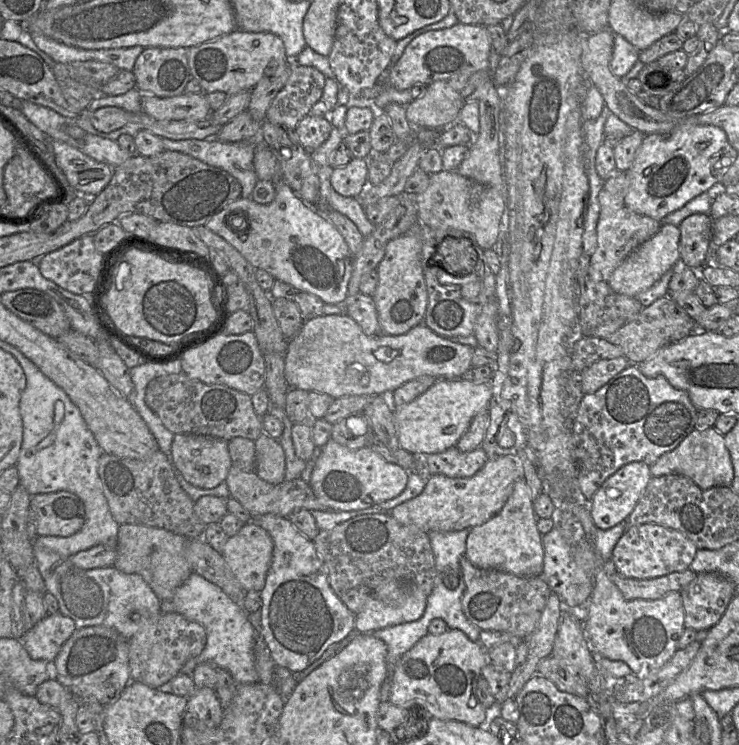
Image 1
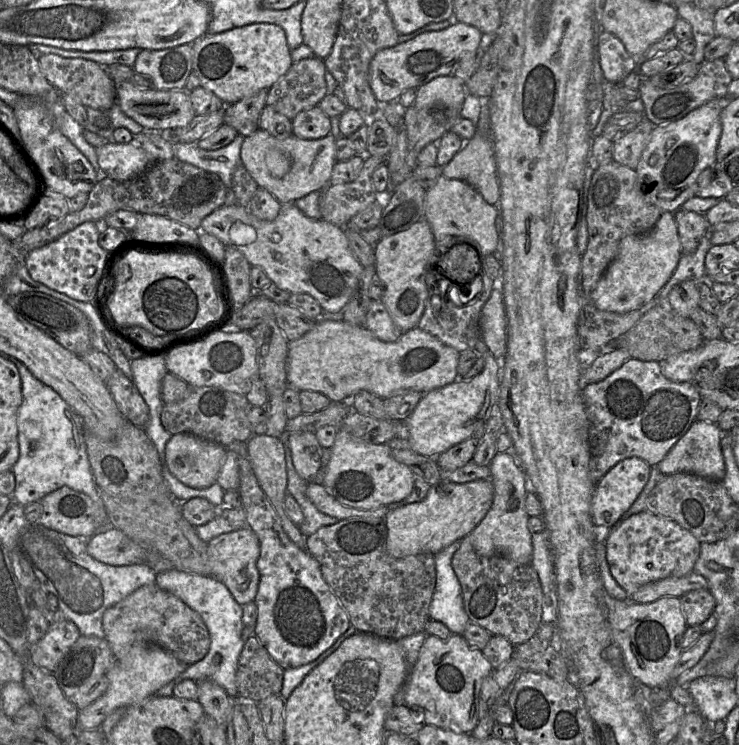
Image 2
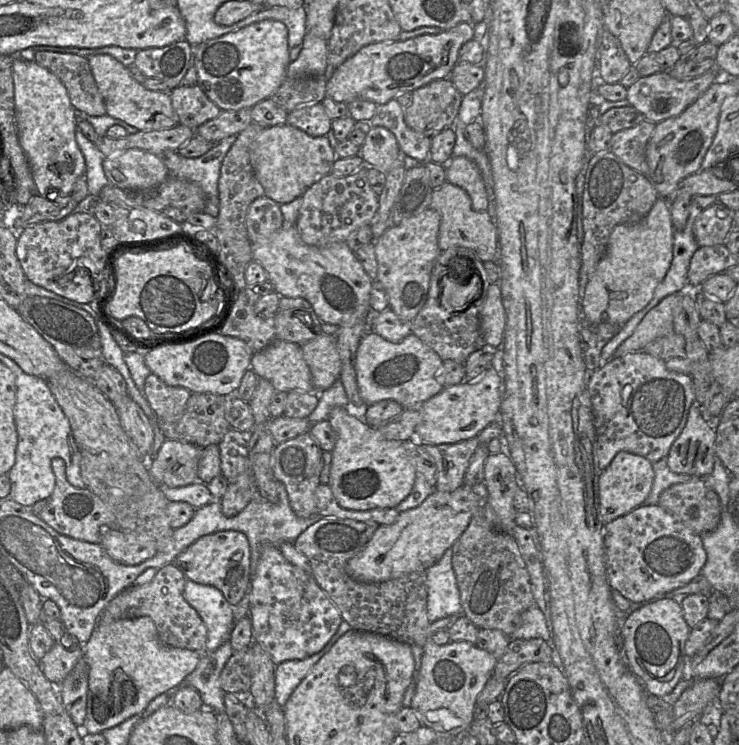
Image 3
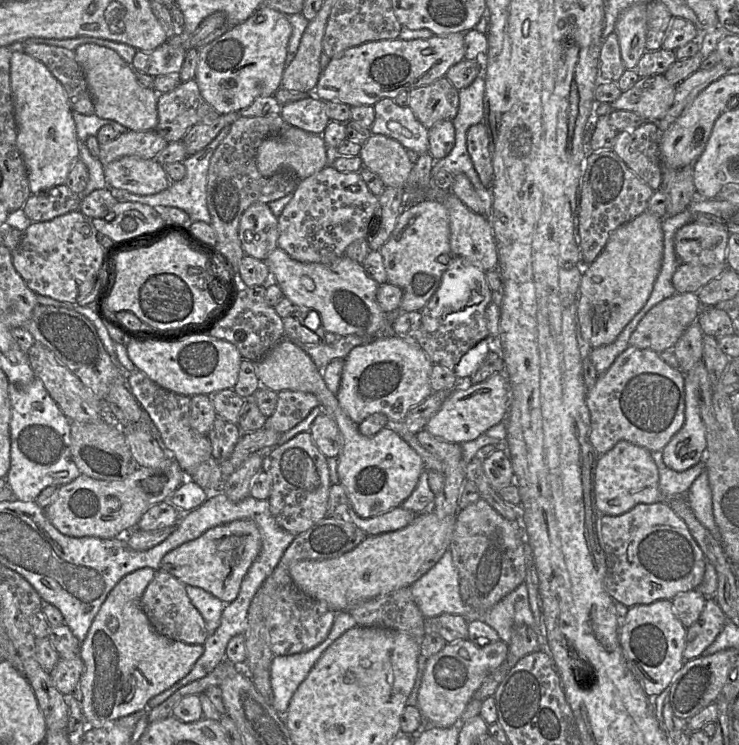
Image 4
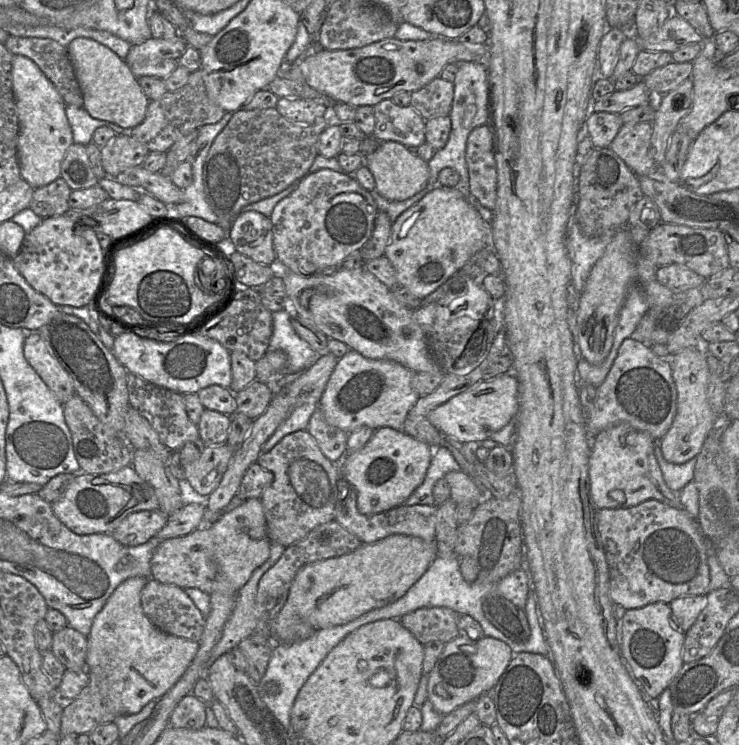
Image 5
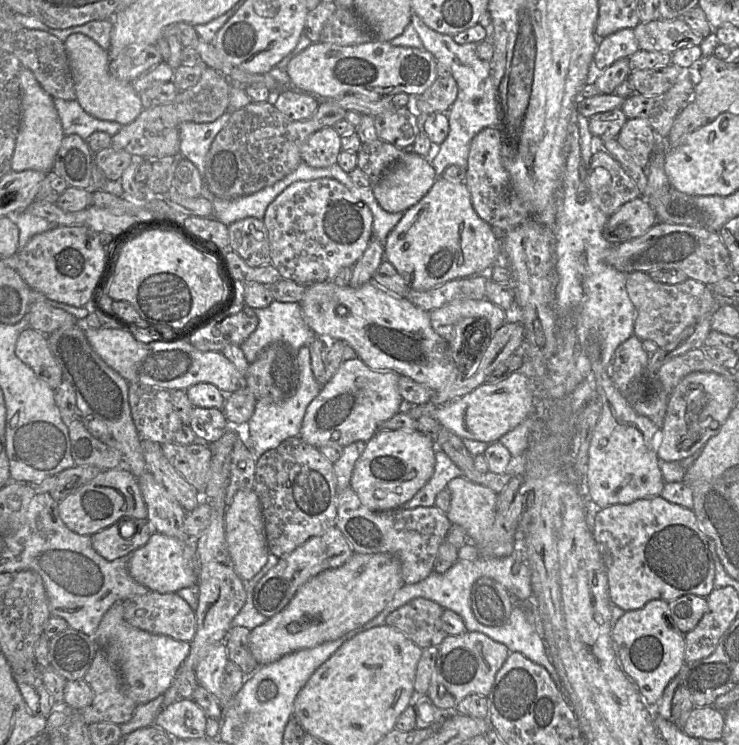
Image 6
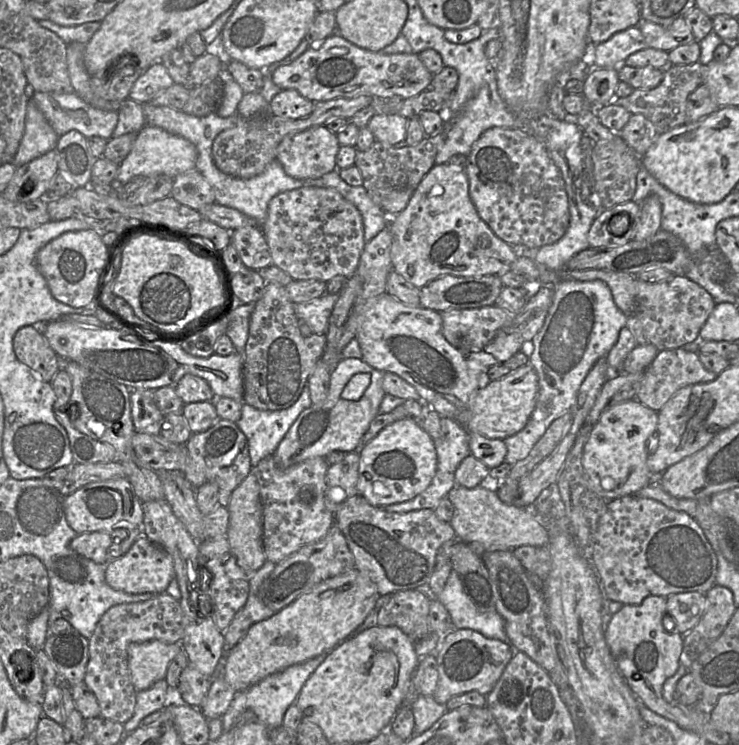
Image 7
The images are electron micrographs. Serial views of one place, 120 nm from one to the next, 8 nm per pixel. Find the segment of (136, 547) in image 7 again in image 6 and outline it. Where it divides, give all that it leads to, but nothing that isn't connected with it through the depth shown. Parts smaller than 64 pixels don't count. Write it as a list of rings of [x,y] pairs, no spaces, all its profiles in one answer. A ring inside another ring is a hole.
[[[153,533],[145,545],[129,555],[127,568],[137,583],[158,593],[196,587],[198,582],[198,555],[195,557],[195,547],[186,546],[182,541],[160,533]]]

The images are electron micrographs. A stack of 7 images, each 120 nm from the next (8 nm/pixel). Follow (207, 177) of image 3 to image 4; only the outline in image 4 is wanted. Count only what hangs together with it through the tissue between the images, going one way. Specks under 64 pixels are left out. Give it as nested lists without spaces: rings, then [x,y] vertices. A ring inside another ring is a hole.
[[[231,125],[225,126],[218,135],[202,150],[198,151],[193,155],[188,155],[184,160],[183,164],[186,167],[185,177],[177,182],[171,182],[168,188],[165,190],[150,195],[139,195],[132,193],[130,191],[114,188],[111,186],[107,187],[112,195],[118,201],[133,201],[140,202],[143,204],[148,204],[152,207],[156,206],[171,206],[177,207],[185,211],[193,221],[203,221],[205,223],[211,224],[211,216],[207,206],[207,176],[210,159],[221,141],[227,136],[231,130]]]

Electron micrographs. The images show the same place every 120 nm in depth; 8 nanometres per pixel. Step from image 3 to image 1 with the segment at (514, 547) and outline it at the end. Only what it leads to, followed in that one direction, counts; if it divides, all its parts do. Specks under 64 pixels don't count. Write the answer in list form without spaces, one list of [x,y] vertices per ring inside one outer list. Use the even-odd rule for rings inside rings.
[[[464,555],[460,571],[465,582],[461,605],[466,618],[481,630],[507,632],[525,640],[539,622],[552,592],[540,576],[521,577],[496,569],[480,569]]]

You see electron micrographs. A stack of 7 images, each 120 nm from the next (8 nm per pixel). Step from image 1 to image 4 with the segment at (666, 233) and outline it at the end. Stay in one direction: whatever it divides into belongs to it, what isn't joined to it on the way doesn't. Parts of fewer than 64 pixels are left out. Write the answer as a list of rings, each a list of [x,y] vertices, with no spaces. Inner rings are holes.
[[[646,210],[616,228],[600,255],[583,269],[578,295],[577,325],[581,337],[592,348],[614,342],[644,307],[660,273],[663,254],[662,219]]]

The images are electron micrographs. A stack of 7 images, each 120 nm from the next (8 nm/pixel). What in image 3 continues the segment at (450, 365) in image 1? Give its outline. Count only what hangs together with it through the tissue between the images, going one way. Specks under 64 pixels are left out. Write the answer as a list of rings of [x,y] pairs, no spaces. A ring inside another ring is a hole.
[[[374,332],[368,333],[363,337],[356,357],[356,375],[360,396],[367,406],[382,400],[394,400],[404,409],[418,409],[422,403],[444,389],[436,380],[437,371],[442,364],[443,360],[440,356],[413,333],[398,343],[392,343]],[[323,333],[300,346],[317,391],[324,391],[331,387],[340,378],[341,373],[336,337]]]

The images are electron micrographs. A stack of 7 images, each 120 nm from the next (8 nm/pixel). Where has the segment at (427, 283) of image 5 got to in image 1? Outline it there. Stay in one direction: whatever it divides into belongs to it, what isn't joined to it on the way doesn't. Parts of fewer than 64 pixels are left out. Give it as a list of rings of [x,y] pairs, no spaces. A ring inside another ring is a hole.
[[[413,234],[390,240],[377,266],[378,284],[373,295],[382,334],[398,336],[423,323],[428,294],[422,269],[422,243]]]

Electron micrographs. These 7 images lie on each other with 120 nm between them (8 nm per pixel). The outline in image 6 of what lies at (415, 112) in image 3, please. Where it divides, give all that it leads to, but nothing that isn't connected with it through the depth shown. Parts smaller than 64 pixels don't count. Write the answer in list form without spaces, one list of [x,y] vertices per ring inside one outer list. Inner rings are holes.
[[[437,78],[433,84],[418,96],[411,96],[411,104],[419,116],[435,112],[446,113],[456,100],[458,86],[454,78]]]

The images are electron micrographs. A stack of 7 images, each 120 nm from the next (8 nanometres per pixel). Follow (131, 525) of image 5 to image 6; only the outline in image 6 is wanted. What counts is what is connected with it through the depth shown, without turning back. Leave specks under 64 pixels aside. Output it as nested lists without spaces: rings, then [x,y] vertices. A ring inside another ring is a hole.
[[[123,517],[91,536],[92,547],[103,558],[113,561],[129,556],[147,543],[155,533],[147,519]]]

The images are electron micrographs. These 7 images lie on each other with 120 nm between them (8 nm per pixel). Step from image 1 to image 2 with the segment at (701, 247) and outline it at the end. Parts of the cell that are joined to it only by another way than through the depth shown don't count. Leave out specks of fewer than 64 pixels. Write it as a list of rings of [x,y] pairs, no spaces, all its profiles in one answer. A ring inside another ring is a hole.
[[[677,210],[674,212],[682,253],[696,251],[703,236],[711,228],[704,214],[693,211]]]

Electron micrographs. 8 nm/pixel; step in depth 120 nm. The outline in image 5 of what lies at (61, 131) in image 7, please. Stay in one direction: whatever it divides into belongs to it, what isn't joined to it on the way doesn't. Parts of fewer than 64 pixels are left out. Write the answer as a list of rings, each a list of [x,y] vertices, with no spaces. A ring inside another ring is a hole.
[[[66,104],[65,113],[72,129],[74,143],[84,146],[92,141],[93,133],[99,127],[109,127],[116,134],[125,134],[129,131],[112,122],[93,118],[84,107]]]

